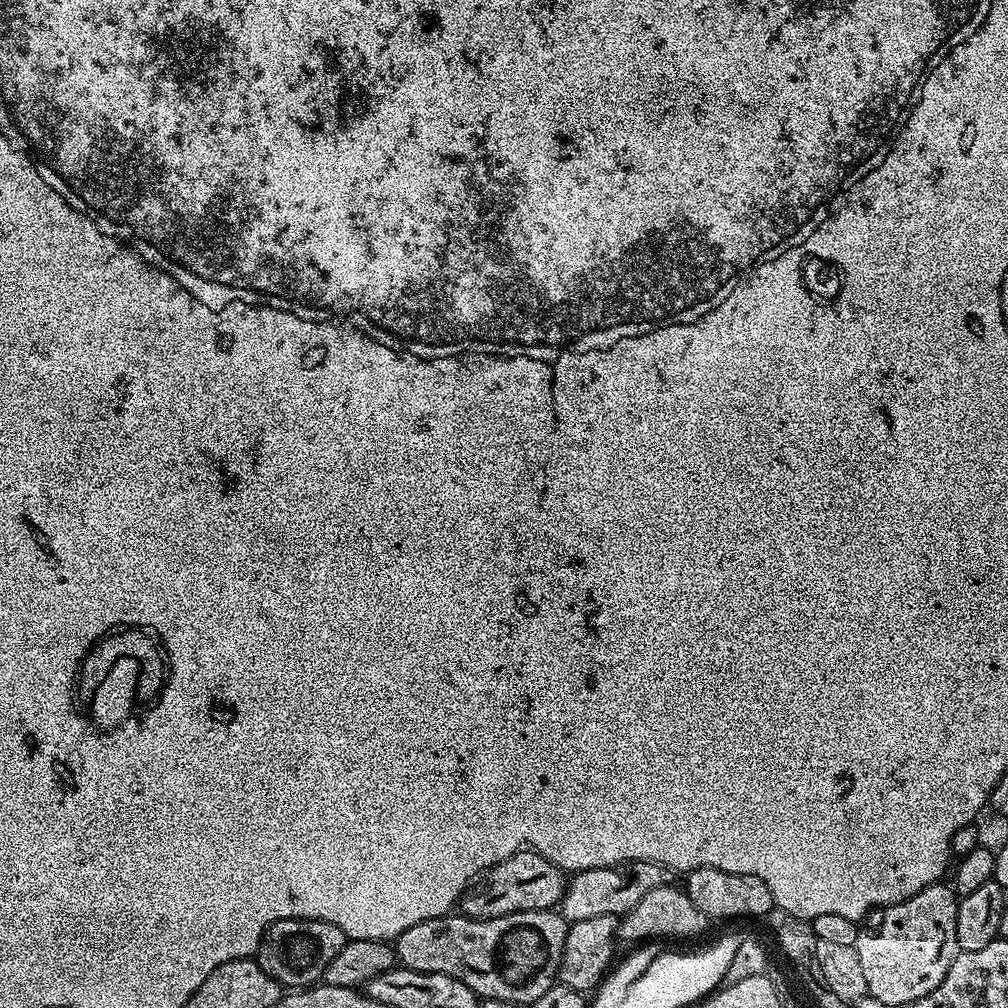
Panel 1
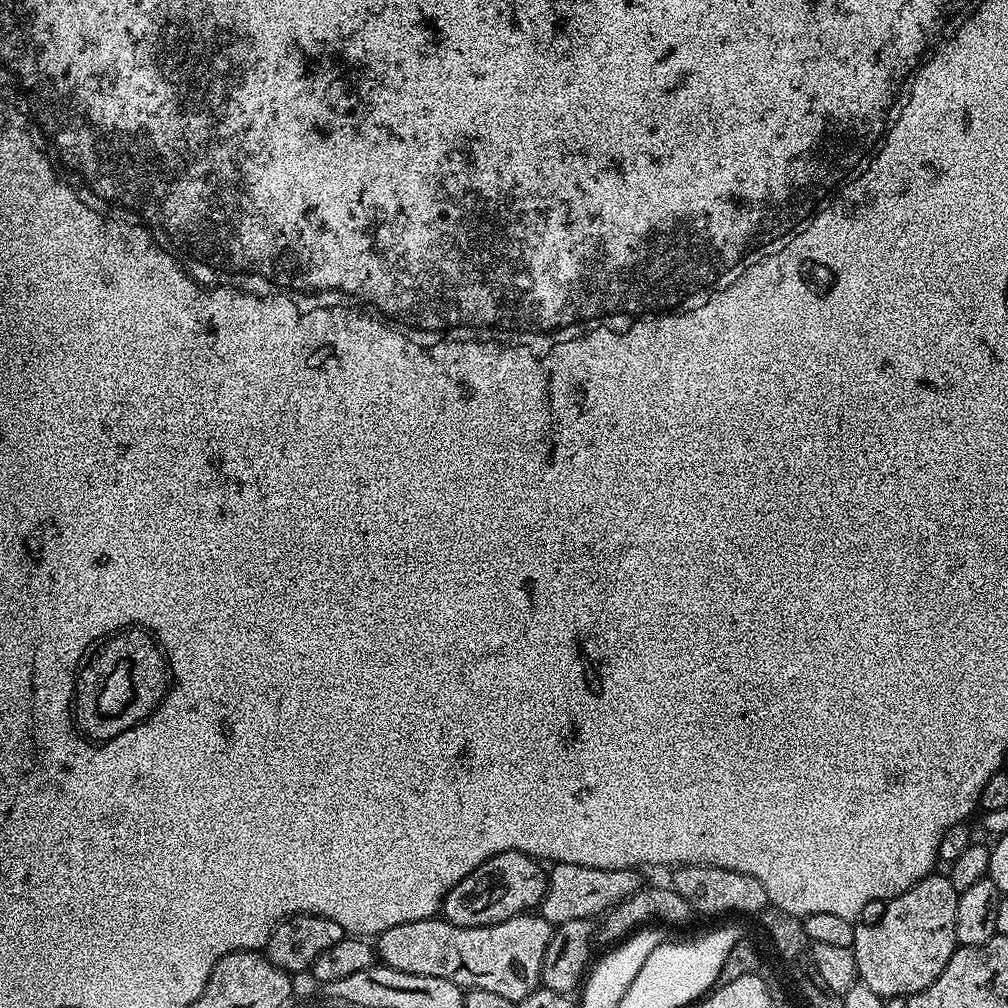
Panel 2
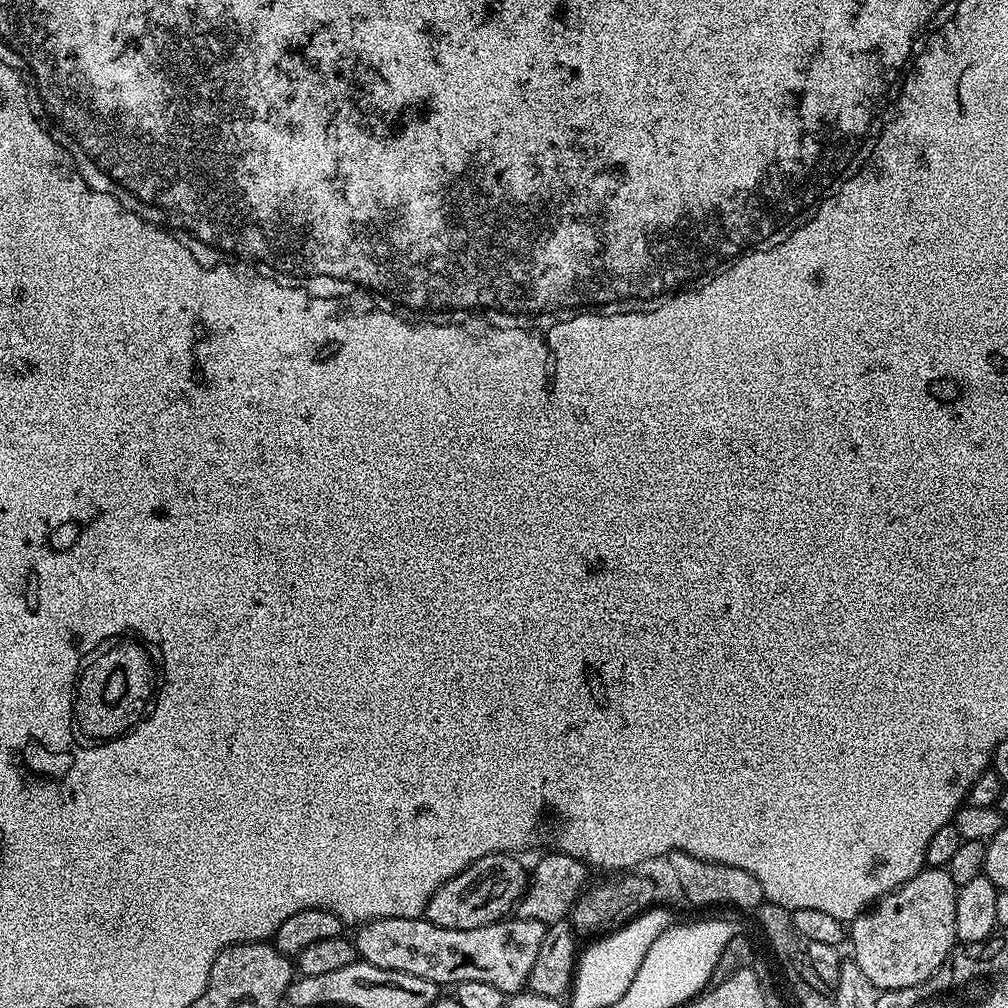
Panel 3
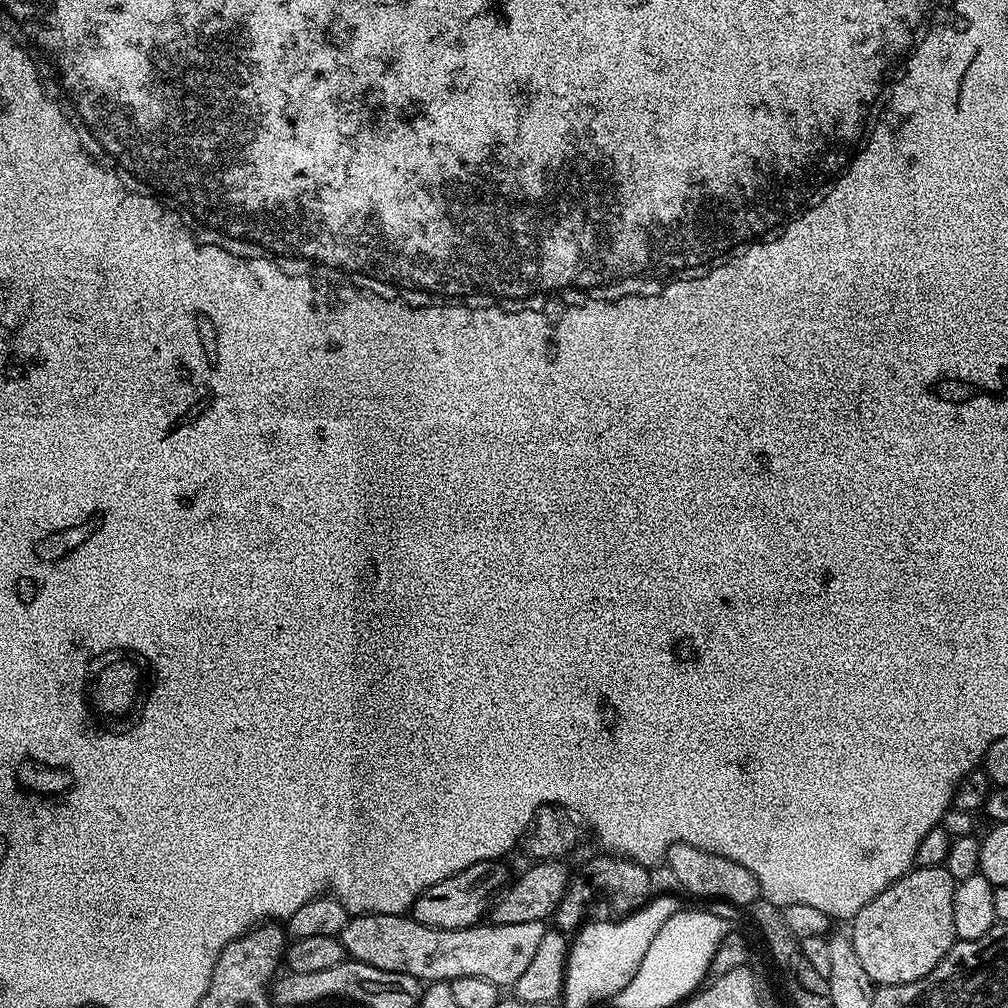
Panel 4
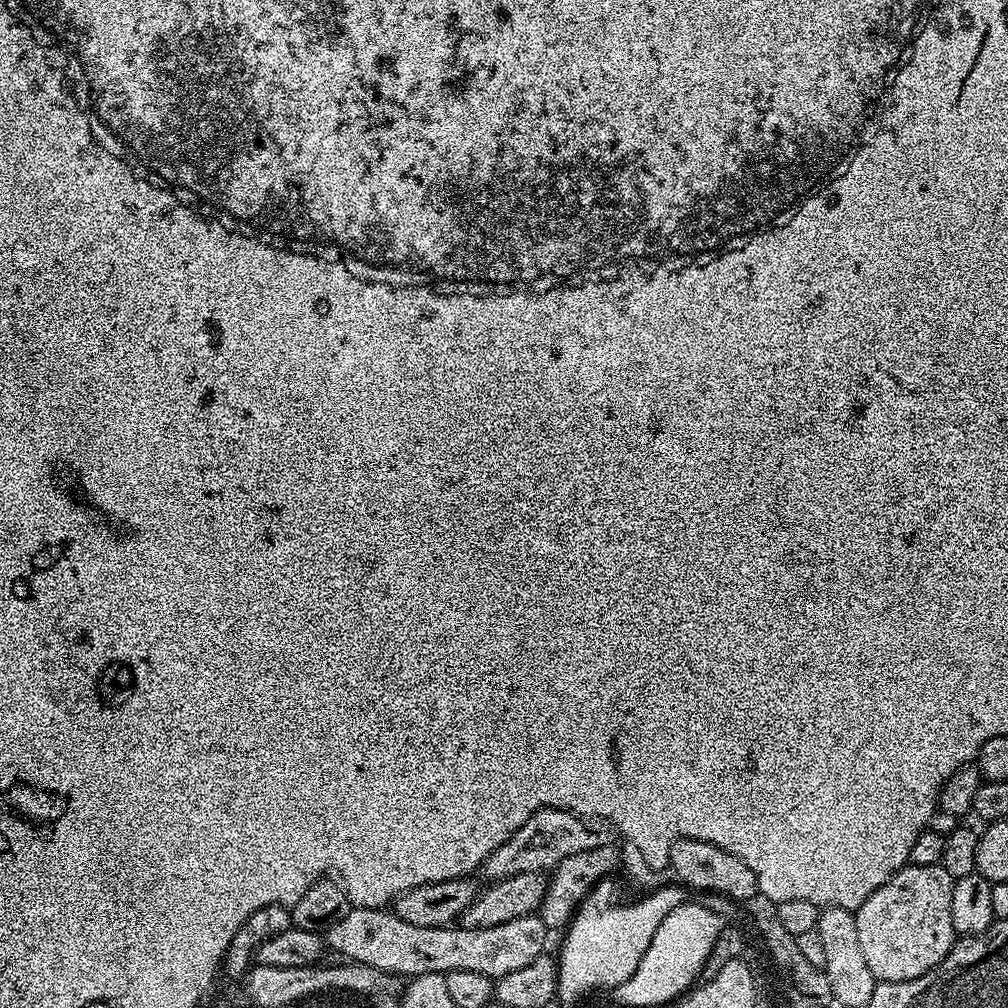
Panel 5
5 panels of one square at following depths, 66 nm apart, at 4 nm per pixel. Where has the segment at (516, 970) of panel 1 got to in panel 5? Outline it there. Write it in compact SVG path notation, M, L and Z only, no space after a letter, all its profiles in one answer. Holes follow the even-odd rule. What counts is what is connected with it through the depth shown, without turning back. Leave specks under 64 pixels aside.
M352 907L342 922L334 922L334 926L328 928L326 944L345 961L365 964L401 978L427 972L447 974L454 970L474 970L474 974L499 978L522 970L522 966L530 966L530 962L545 951L548 936L549 929L536 914L502 922L502 926L470 930L459 926L410 926L410 922L402 922L392 910Z

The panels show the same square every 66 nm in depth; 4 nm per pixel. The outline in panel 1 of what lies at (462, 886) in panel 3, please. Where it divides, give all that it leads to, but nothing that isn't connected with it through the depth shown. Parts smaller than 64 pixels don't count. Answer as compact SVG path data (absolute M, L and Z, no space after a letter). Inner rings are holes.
M521 850L510 858L498 862L494 867L483 873L469 887L468 891L461 896L458 908L463 915L474 918L475 920L489 920L490 918L505 916L511 912L547 912L559 905L560 899L564 897L565 887L565 873L557 864L550 863L546 857L539 856L538 853L531 850Z

